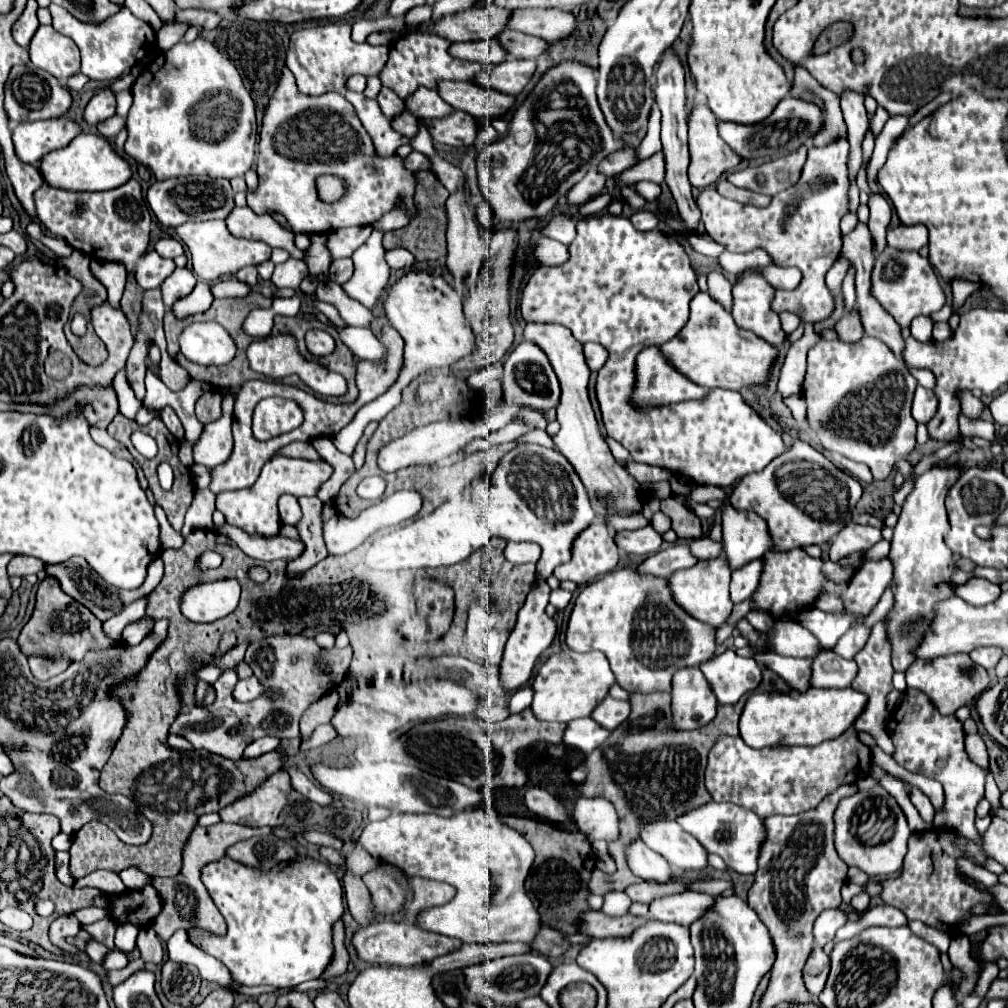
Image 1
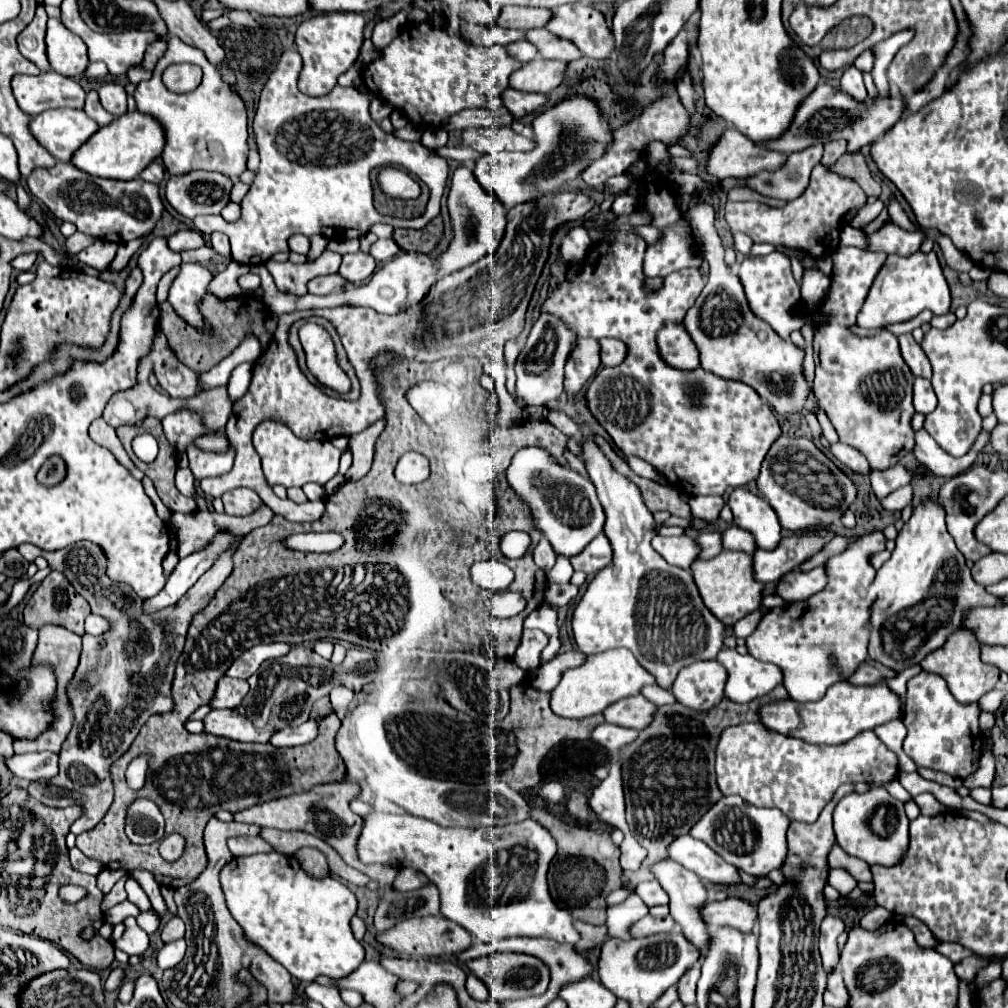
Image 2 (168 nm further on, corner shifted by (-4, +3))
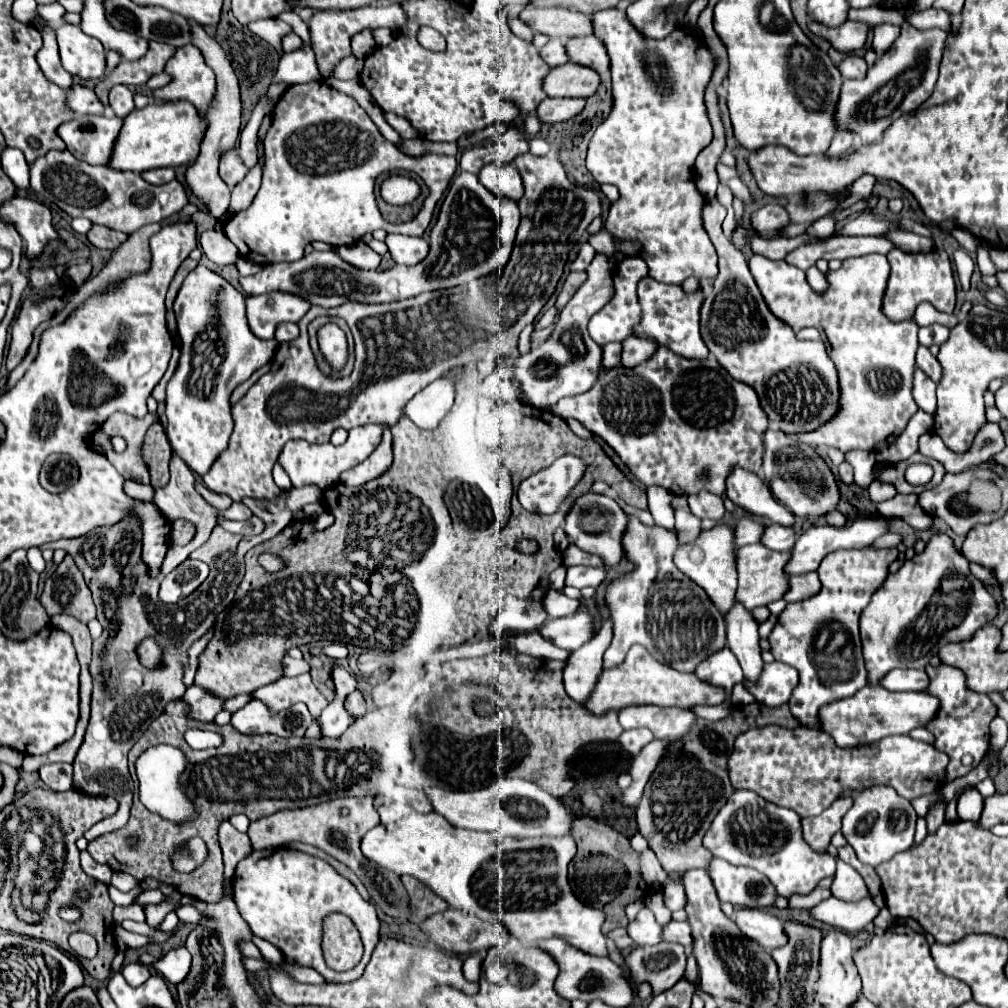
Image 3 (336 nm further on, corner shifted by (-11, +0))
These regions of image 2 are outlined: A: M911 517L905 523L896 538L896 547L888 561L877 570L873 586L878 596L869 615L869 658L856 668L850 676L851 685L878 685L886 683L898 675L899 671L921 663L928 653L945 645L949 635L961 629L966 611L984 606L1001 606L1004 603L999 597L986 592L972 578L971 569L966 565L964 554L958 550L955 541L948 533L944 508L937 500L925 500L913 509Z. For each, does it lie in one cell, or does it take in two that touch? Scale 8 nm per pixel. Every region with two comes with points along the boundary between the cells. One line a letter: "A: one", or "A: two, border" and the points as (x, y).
A: two, border (868, 658), (872, 658), (886, 667), (893, 668), (897, 672)

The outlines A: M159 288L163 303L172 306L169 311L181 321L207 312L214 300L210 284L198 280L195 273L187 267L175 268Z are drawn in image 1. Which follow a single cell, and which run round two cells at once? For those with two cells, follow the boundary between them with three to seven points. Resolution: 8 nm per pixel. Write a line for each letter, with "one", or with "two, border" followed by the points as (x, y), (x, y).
A: two, border (198, 280), (189, 293), (171, 305)

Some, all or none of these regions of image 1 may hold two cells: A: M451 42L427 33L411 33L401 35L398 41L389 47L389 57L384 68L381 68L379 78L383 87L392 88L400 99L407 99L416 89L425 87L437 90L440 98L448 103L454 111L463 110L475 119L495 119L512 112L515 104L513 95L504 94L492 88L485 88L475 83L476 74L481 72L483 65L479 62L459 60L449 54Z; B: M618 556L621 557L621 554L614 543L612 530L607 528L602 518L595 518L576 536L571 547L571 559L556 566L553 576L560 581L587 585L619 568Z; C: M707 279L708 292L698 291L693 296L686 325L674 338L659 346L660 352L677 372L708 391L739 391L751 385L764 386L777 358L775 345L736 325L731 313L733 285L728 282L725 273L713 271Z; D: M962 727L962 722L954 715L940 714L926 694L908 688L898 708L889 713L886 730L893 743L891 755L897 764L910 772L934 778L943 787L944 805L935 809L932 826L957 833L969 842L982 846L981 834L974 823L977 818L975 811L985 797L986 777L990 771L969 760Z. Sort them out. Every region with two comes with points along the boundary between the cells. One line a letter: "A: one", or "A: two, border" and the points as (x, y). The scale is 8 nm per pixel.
A: two, border (472, 81), (442, 78), (436, 84), (436, 89)
B: one
C: two, border (706, 293), (718, 302), (730, 312)
D: one

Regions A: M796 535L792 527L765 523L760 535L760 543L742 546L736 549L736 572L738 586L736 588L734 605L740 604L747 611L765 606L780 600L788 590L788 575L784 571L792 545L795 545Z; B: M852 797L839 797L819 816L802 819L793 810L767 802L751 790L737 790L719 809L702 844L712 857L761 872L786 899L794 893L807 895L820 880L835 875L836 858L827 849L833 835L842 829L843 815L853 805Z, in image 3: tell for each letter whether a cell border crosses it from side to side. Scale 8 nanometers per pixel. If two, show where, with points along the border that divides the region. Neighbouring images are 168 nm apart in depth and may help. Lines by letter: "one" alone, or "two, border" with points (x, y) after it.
A: two, border (760, 543), (772, 550), (784, 551), (788, 554)
B: two, border (801, 818), (801, 835), (804, 841), (813, 849), (826, 853)

